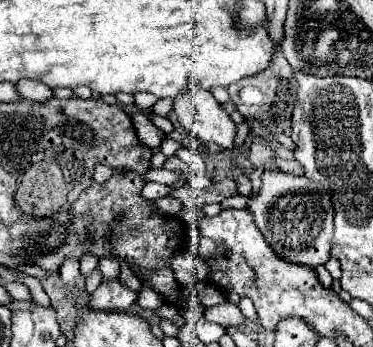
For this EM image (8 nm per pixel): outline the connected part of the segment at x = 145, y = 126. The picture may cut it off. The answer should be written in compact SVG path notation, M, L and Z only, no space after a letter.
M136 112L136 114L132 116L132 124L134 124L134 130L136 130L138 140L140 140L144 146L148 146L148 148L158 148L160 142L164 140L164 134L148 120L146 114Z

